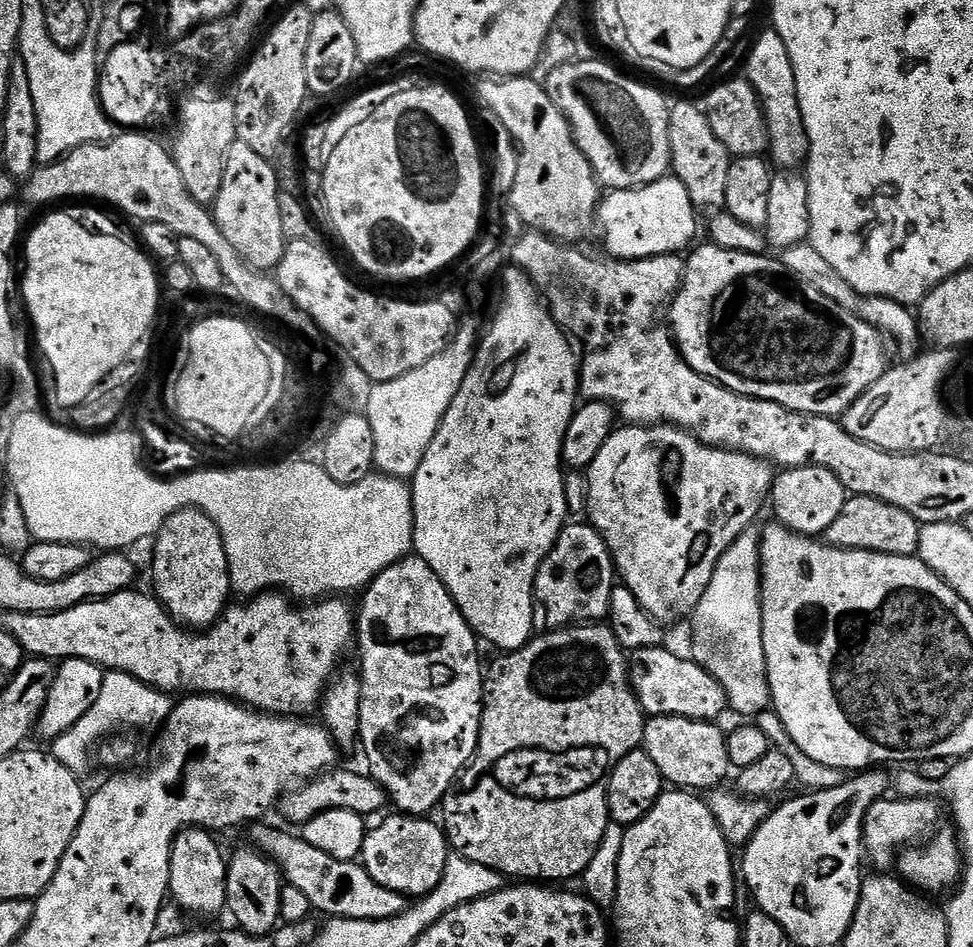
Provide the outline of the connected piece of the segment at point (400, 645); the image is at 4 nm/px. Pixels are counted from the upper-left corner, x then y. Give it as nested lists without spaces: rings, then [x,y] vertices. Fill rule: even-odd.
[[[409,554],[404,557],[403,560],[397,562],[394,566],[390,566],[386,570],[382,570],[377,576],[374,577],[371,584],[367,588],[363,589],[362,597],[364,601],[361,602],[360,608],[358,604],[358,648],[360,644],[360,665],[358,665],[358,671],[360,673],[360,738],[359,743],[364,744],[364,756],[368,759],[367,771],[370,773],[372,779],[377,780],[388,792],[389,801],[393,805],[397,804],[401,813],[423,817],[432,807],[439,805],[443,801],[444,796],[447,792],[454,787],[458,777],[463,773],[464,769],[468,767],[473,756],[476,755],[476,747],[480,741],[480,720],[484,717],[484,678],[486,675],[485,669],[480,669],[480,648],[481,645],[478,643],[478,637],[472,628],[466,622],[464,615],[458,610],[458,606],[454,602],[454,598],[450,594],[450,590],[446,590],[446,586],[442,586],[442,578],[438,578],[438,574],[434,574],[434,570],[430,570],[430,566],[426,566],[426,562],[420,559],[415,554]]]

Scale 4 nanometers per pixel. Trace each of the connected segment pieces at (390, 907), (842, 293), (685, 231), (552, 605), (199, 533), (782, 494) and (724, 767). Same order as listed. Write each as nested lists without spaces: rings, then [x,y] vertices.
[[[260,822],[253,827],[256,829],[252,832],[251,843],[275,864],[280,865],[285,881],[302,890],[302,894],[310,898],[317,913],[325,912],[325,917],[337,920],[381,920],[394,918],[408,908],[409,897],[386,886],[378,886],[378,882],[370,878],[363,863],[330,858],[330,854],[310,846],[310,842],[306,842],[303,835],[291,836],[280,828],[267,828],[266,825],[267,823]]]
[[[811,242],[796,244],[793,248],[783,249],[782,259],[785,266],[808,288],[826,294],[826,298],[838,302],[838,306],[850,310],[850,314],[854,314],[859,320],[870,322],[870,326],[874,326],[887,334],[891,343],[893,345],[896,343],[900,347],[900,352],[904,355],[901,357],[912,358],[921,351],[922,333],[911,307],[899,304],[897,300],[891,300],[888,297],[868,296],[866,293],[854,290],[850,286],[850,282],[846,282],[846,278],[842,278],[842,274],[838,274],[838,270],[834,270],[834,266],[830,266],[830,262],[826,262],[826,258],[822,258],[822,254],[818,254],[818,250],[814,250]]]
[[[671,174],[646,186],[605,191],[598,209],[598,228],[604,231],[603,251],[614,260],[641,260],[683,253],[683,248],[687,249],[696,236],[696,216],[698,209],[690,202],[686,186]]]
[[[587,522],[581,524],[565,523],[556,539],[550,554],[540,563],[536,575],[536,590],[532,605],[532,626],[537,633],[556,632],[559,628],[571,628],[578,624],[600,622],[608,615],[610,594],[614,587],[614,565],[612,553],[608,551],[608,543],[600,537],[600,533]]]
[[[183,508],[168,517],[154,537],[152,584],[154,595],[173,620],[192,630],[216,623],[229,607],[232,579],[228,573],[228,550],[216,523],[198,508]]]
[[[807,464],[801,468],[785,468],[775,473],[770,497],[770,512],[777,521],[800,536],[823,537],[824,531],[842,514],[842,506],[849,498],[842,482],[830,470]]]
[[[653,716],[651,719],[645,723],[644,726],[644,742],[643,749],[646,754],[650,754],[650,758],[654,758],[655,764],[658,765],[658,770],[662,770],[662,774],[664,775],[665,781],[669,785],[675,786],[680,790],[700,790],[696,788],[704,788],[703,790],[715,790],[721,785],[725,783],[724,780],[728,776],[728,772],[731,773],[733,771],[732,763],[730,762],[730,754],[726,748],[726,742],[728,741],[728,737],[726,735],[725,729],[720,729],[721,725],[719,723],[713,722],[711,720],[691,720],[690,718],[686,718],[685,716]]]

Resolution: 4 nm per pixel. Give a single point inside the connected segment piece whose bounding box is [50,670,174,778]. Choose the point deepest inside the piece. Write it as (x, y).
(124, 702)

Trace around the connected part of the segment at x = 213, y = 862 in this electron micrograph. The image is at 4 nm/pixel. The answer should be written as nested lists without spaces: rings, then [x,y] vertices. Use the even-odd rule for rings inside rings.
[[[183,828],[172,844],[170,858],[170,878],[168,887],[171,899],[176,899],[188,912],[197,912],[200,916],[212,916],[215,912],[224,912],[226,898],[226,874],[228,866],[226,856],[220,853],[211,831],[198,828]]]

